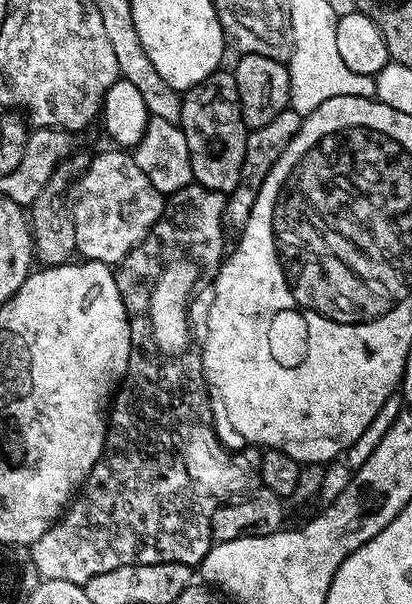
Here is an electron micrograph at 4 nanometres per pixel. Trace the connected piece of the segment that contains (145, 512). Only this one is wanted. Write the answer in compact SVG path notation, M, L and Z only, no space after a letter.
M150 233L114 267L117 292L121 292L121 300L131 317L127 374L109 407L103 454L61 520L29 547L31 562L40 579L82 584L93 576L101 576L101 572L113 572L113 568L122 566L176 562L198 567L213 545L211 514L224 502L236 499L237 492L247 480L244 470L231 460L230 452L223 450L215 435L217 418L211 408L211 397L207 395L207 381L203 379L202 357L192 352L184 353L182 357L164 354L151 337L150 321L144 317L151 306L151 293L161 272L168 269L169 264L182 261L179 254L167 252L165 238L155 238Z

